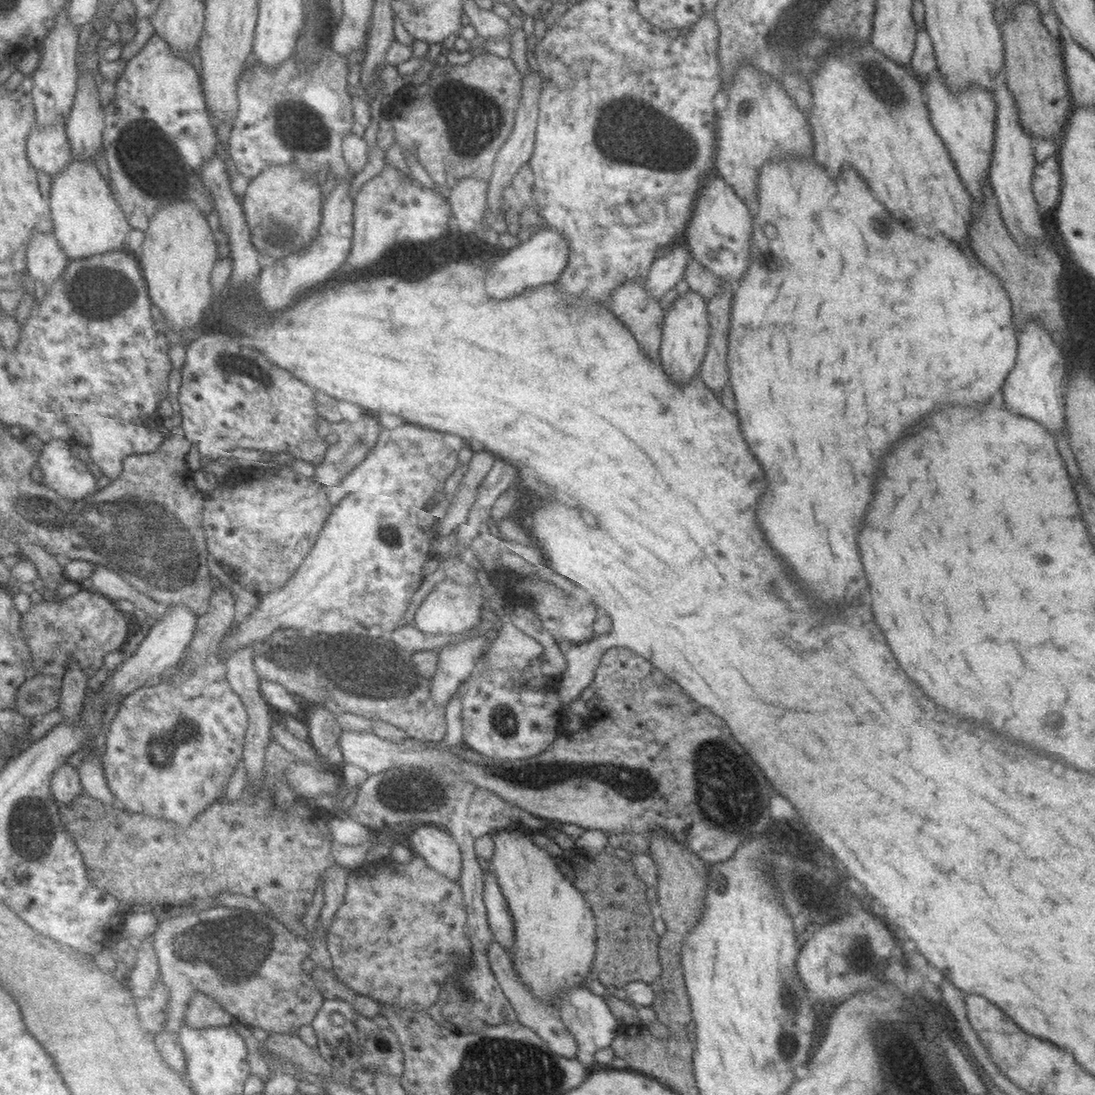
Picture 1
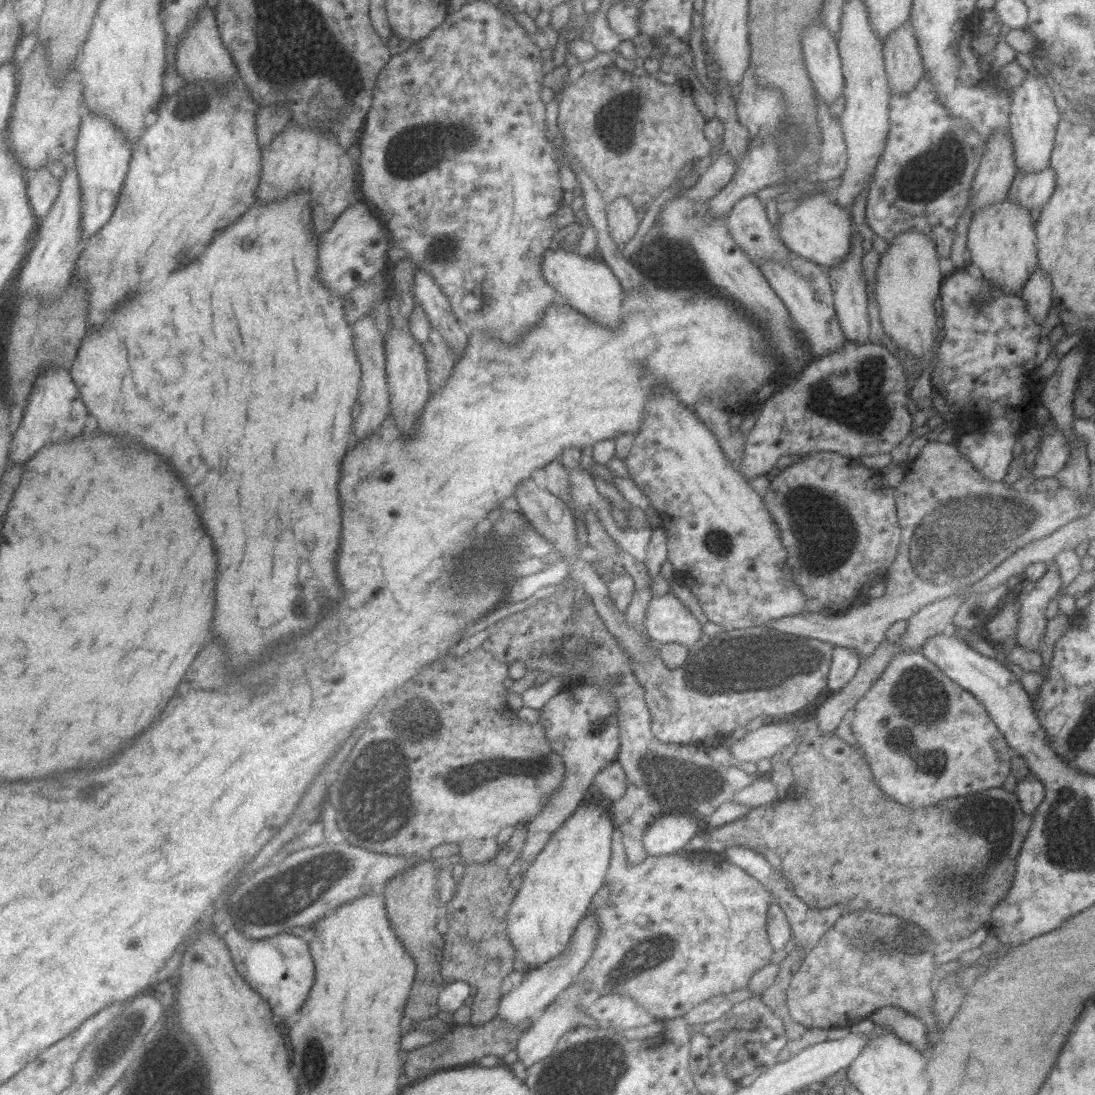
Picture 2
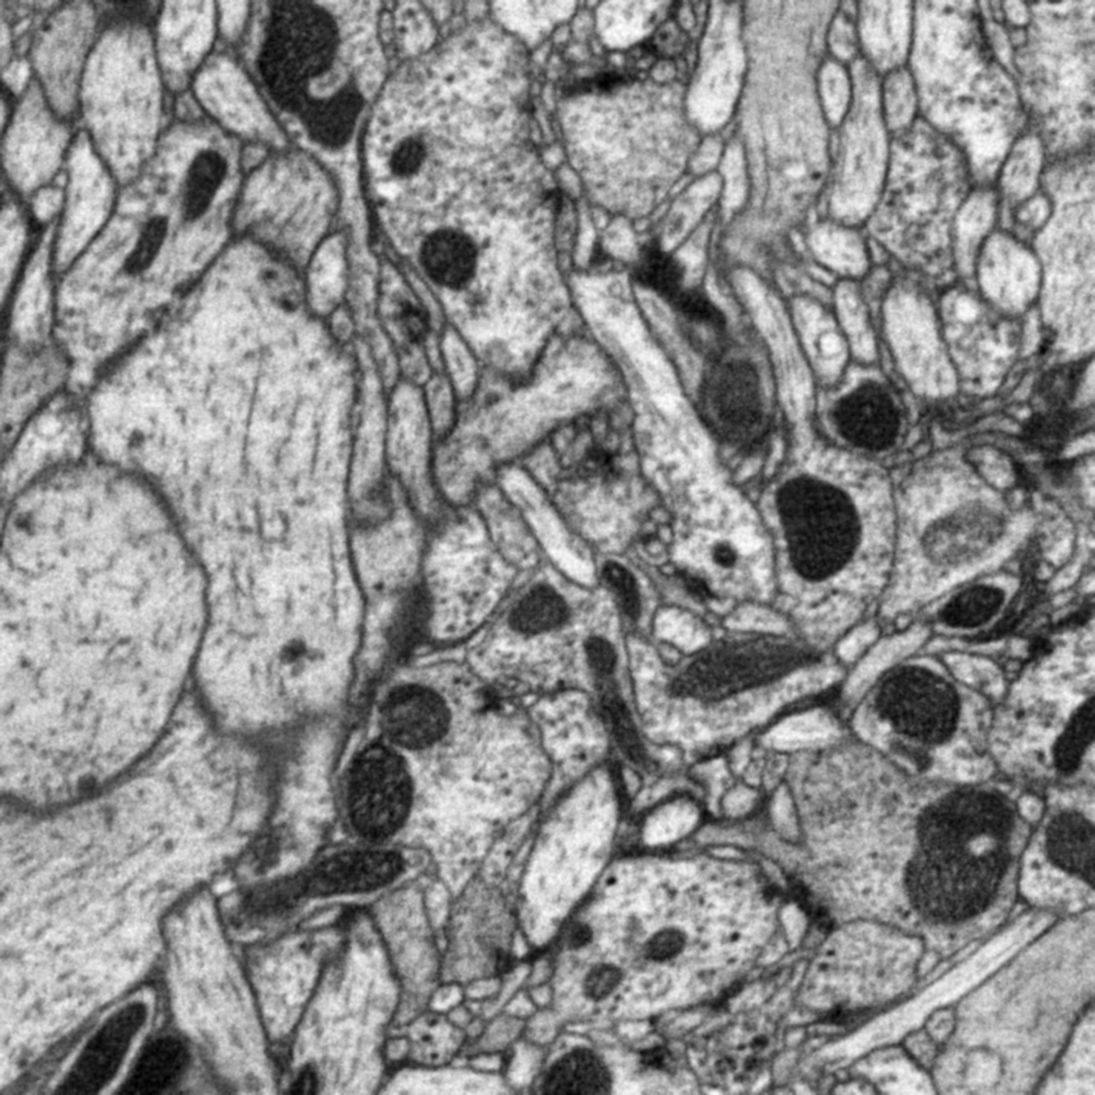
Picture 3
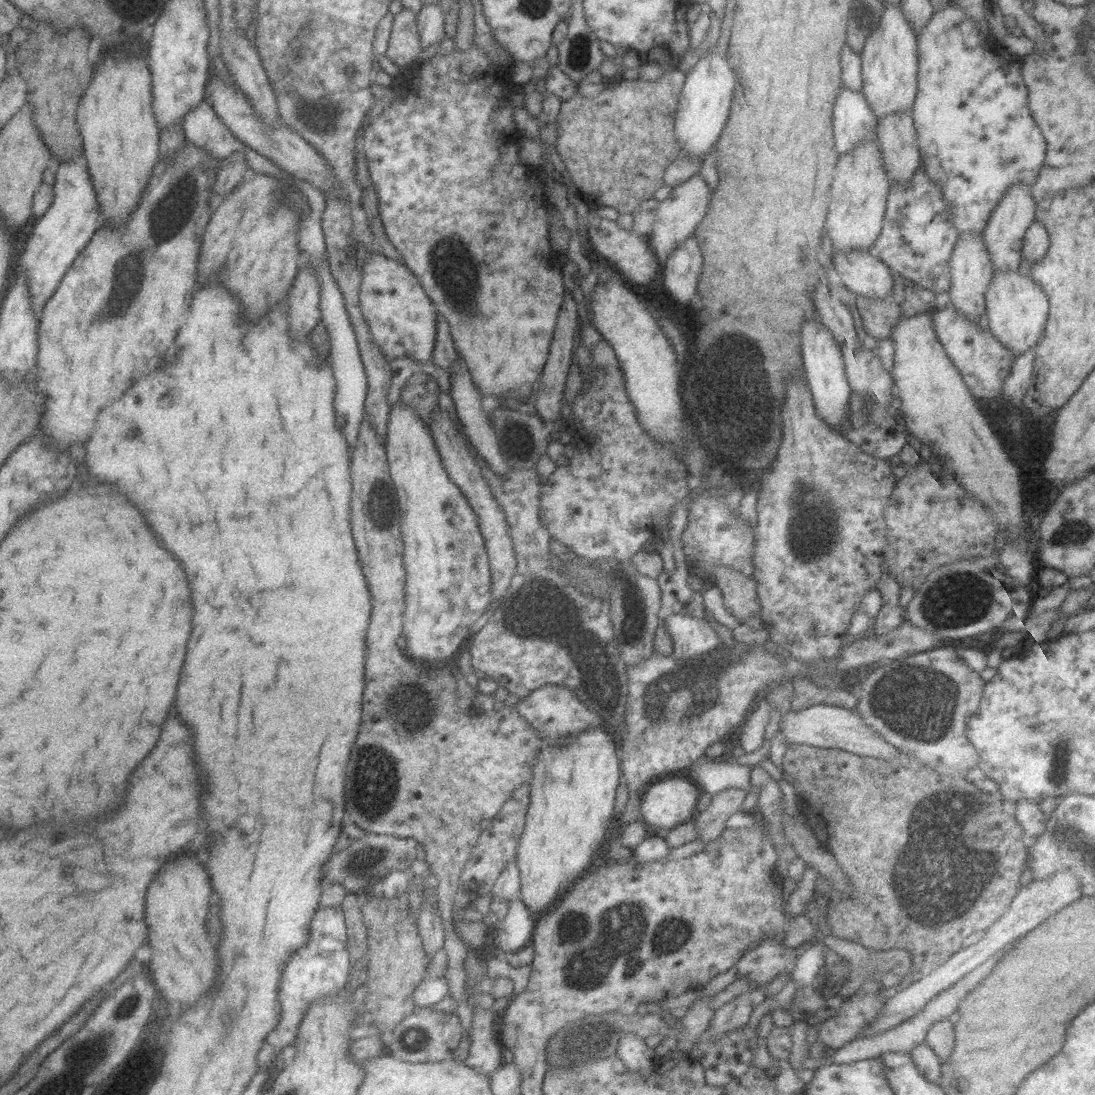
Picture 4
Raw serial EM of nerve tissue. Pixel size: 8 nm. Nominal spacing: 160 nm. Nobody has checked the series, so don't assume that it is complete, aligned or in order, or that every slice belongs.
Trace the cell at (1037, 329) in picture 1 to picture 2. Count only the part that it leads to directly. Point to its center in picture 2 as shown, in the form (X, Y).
(55, 412)

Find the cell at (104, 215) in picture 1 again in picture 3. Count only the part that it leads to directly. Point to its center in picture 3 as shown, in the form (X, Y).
(1009, 280)

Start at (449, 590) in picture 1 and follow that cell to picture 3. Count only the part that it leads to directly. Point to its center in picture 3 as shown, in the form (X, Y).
(681, 628)

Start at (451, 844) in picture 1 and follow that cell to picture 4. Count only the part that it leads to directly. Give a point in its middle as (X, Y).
(668, 803)

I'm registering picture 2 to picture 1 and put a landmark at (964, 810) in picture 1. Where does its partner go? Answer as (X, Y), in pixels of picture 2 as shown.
(137, 808)

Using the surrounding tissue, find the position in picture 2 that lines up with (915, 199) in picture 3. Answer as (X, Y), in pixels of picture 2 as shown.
(915, 199)

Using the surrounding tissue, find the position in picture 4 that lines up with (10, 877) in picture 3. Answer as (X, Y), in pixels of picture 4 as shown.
(6, 870)

